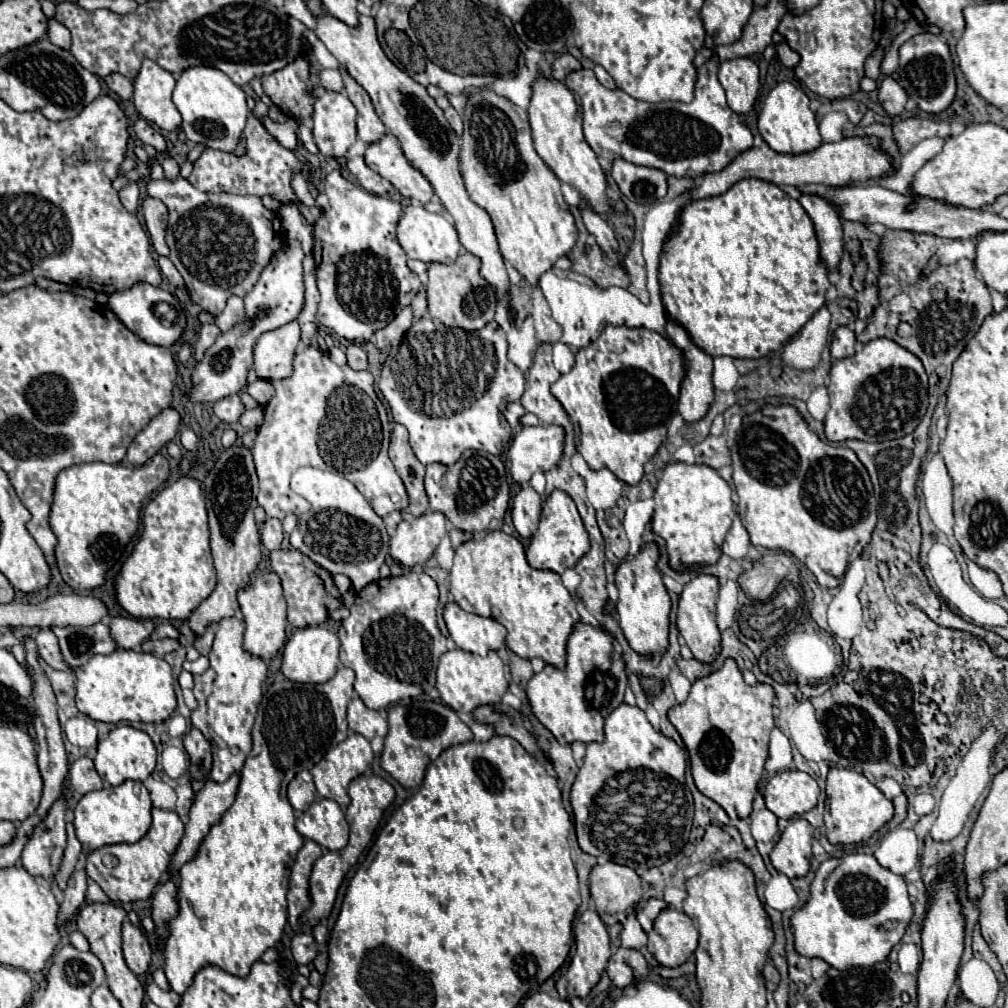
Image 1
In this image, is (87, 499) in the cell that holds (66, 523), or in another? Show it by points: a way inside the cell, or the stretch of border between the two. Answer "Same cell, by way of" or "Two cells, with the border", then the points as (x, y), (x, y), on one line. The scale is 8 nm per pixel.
Same cell, by way of (67, 507), (75, 507)

